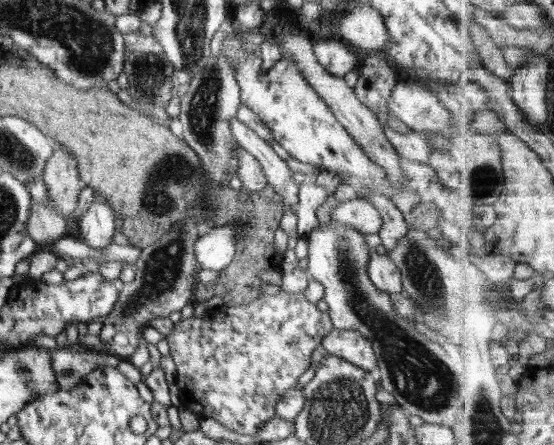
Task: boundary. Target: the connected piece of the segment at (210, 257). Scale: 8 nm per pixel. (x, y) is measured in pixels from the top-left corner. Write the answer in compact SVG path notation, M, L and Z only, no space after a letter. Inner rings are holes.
M236 221L235 225L215 225L197 238L195 260L199 267L220 272L231 264L237 245L235 226Z

